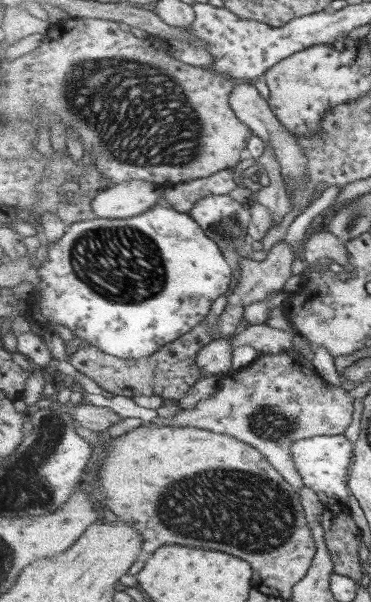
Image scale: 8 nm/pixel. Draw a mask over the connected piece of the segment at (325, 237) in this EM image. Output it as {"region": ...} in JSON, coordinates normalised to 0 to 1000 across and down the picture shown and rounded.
{"region":[[[863,384],[836,390],[822,409],[817,434],[852,439],[860,434],[900,434],[916,440],[943,442],[946,425],[930,402],[889,384]]]}

